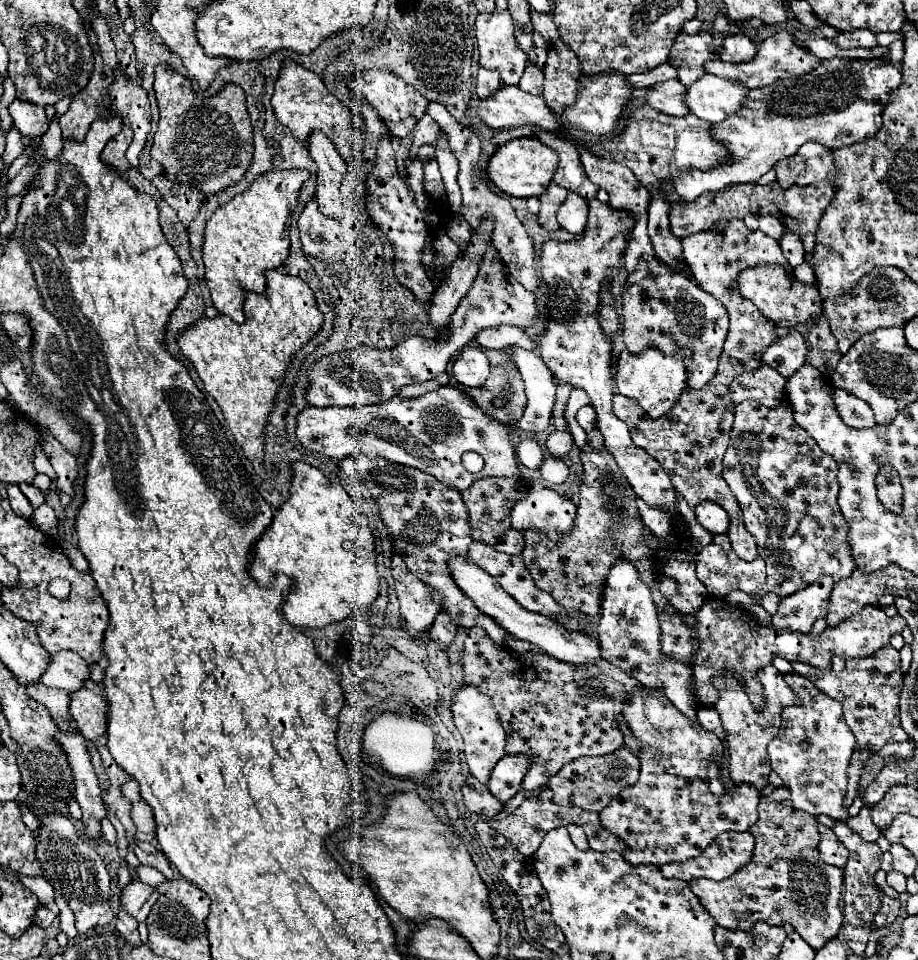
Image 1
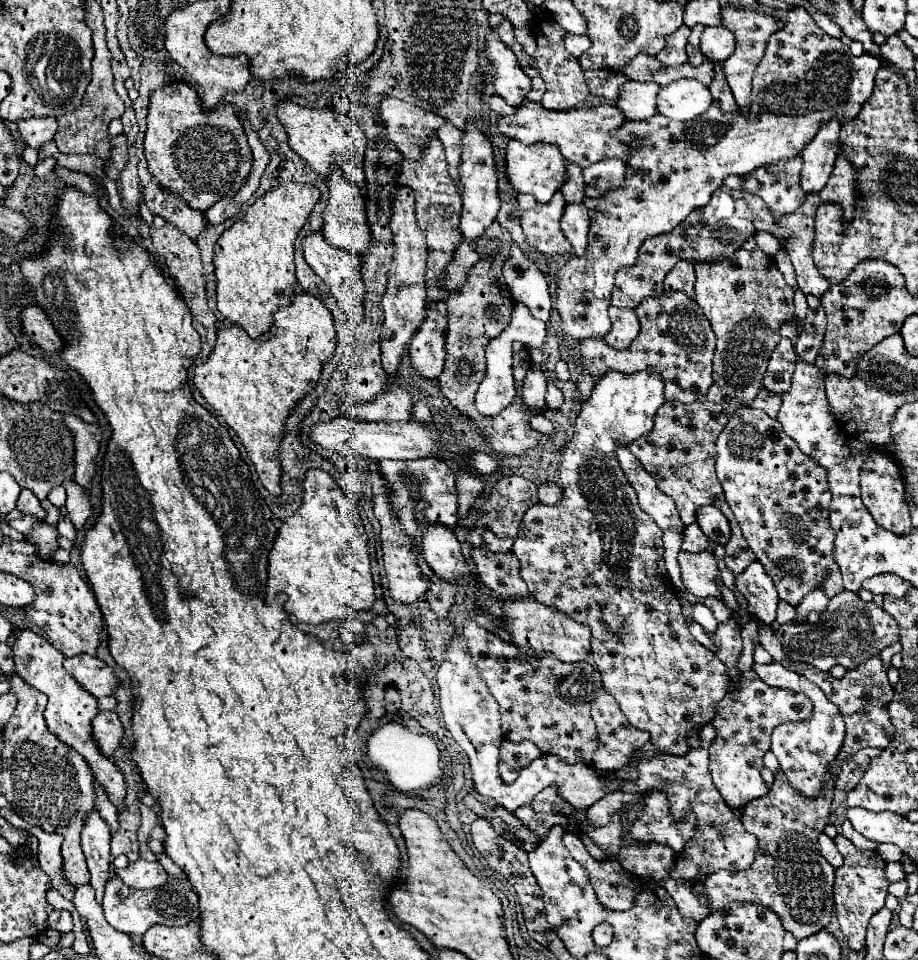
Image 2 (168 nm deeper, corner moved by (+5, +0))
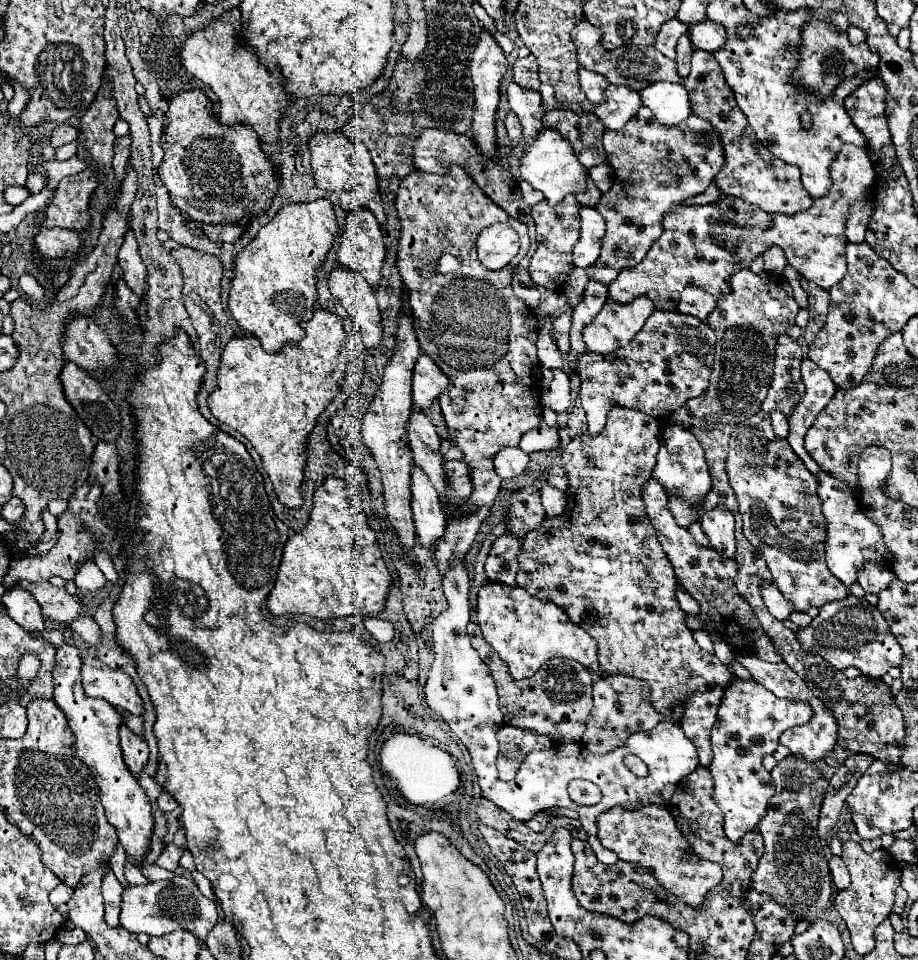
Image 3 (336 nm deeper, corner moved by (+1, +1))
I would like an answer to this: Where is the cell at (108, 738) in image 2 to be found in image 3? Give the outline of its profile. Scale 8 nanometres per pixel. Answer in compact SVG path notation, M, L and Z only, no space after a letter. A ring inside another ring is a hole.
M121 725L119 735L121 735L121 751L125 757L125 765L133 775L139 775L149 759L147 743L141 737L137 737L131 729L127 729L125 725Z

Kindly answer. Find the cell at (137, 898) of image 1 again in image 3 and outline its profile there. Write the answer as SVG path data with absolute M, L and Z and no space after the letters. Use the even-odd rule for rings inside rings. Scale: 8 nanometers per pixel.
M167 843L165 849L163 849L163 853L161 853L161 857L159 857L159 861L157 861L157 865L163 867L163 869L169 869L169 871L175 871L177 865L179 865L179 859L183 855L183 851L185 851L185 847L175 845L175 843Z

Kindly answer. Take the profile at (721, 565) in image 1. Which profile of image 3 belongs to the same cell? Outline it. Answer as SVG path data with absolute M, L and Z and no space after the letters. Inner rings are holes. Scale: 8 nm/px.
M763 583L761 595L763 595L763 601L765 601L769 613L771 613L775 619L779 619L779 621L789 619L789 615L797 611L797 609L779 593L779 589L777 589L773 583Z

